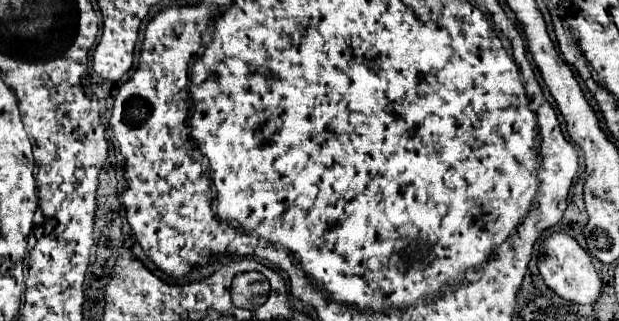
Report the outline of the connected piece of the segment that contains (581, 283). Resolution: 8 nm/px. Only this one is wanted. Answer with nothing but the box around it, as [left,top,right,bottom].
[537,233,603,305]

